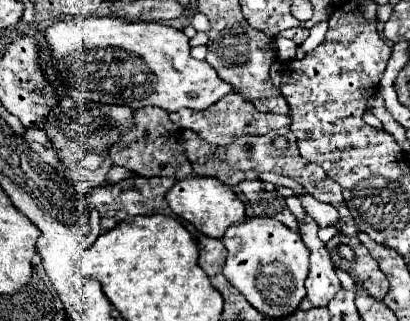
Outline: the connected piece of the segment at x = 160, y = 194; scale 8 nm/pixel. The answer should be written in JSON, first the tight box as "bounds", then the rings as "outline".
{"bounds":[87,176,175,222],"outline":[[[131,176],[131,178],[125,178],[117,184],[107,184],[107,186],[93,188],[87,196],[87,202],[93,208],[97,208],[101,216],[123,222],[123,220],[129,220],[129,218],[139,216],[139,214],[151,214],[159,208],[167,208],[165,190],[169,190],[169,186],[173,186],[173,182],[175,182],[173,178],[161,178],[161,176],[151,176],[151,178]]]}

